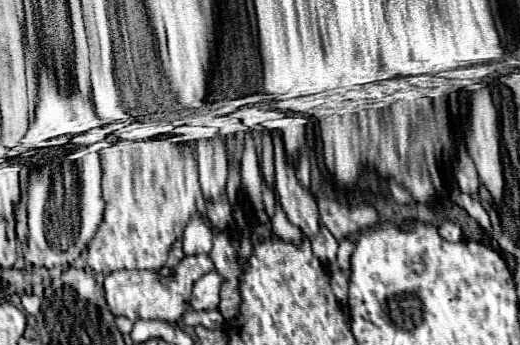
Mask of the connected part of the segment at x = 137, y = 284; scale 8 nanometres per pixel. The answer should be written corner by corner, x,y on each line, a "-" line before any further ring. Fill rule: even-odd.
208,254
202,256
184,256
182,262
176,266
174,278
164,278
154,270
118,270
104,278
104,298
106,306
114,316
126,316
128,320
136,322
140,318
154,318
164,320
170,324
180,322
182,314
188,308
192,284
206,272
214,270
212,260

